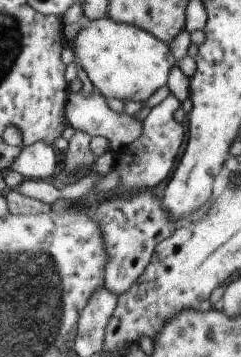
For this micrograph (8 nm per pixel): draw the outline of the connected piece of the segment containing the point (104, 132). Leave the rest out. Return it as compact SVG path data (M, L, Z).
M80 90L77 93L69 92L64 107L64 117L72 129L80 129L90 138L95 135L105 137L109 142L111 152L115 153L120 151L120 147L126 147L126 145L134 143L140 137L140 131L142 131L141 121L124 112L117 114L114 111L110 111L105 99L98 95L96 91L91 95L84 95Z

